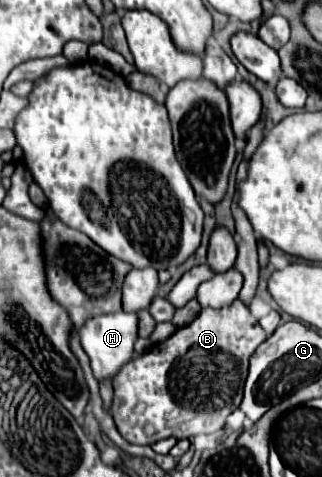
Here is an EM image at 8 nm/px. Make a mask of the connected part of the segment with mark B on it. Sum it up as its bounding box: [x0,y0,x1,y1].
[111,300,267,444]

